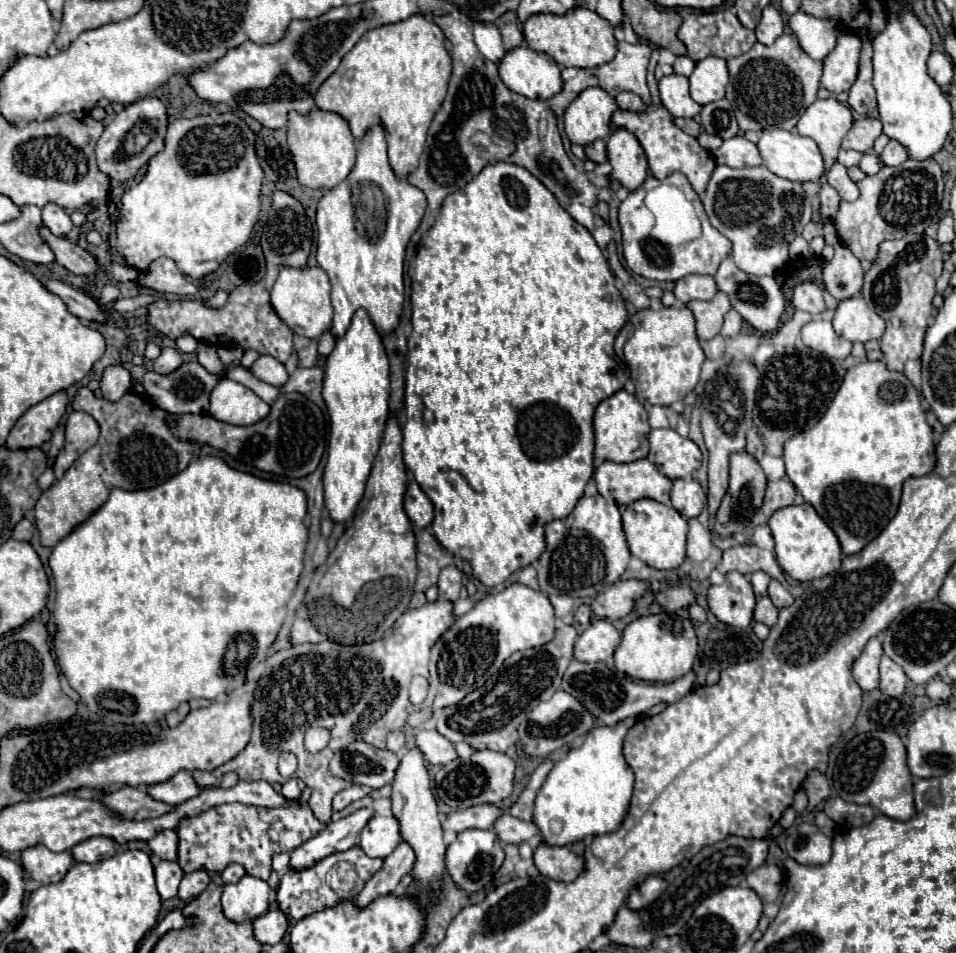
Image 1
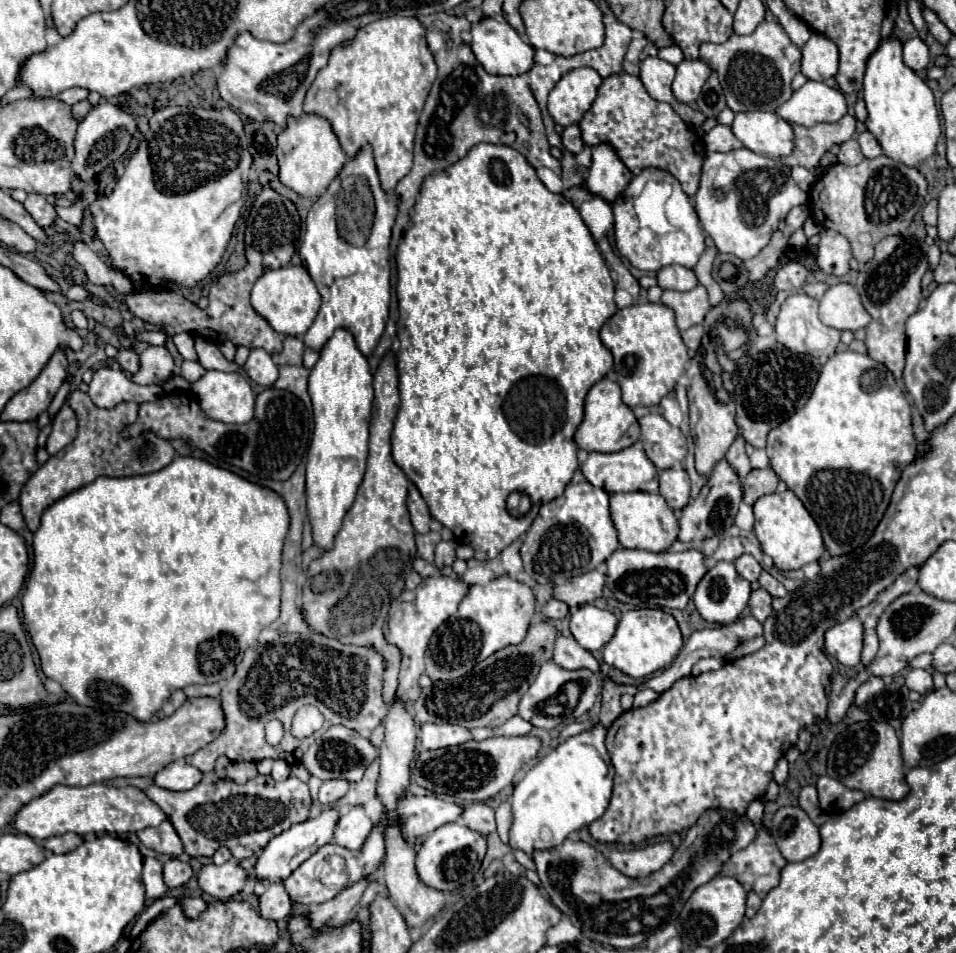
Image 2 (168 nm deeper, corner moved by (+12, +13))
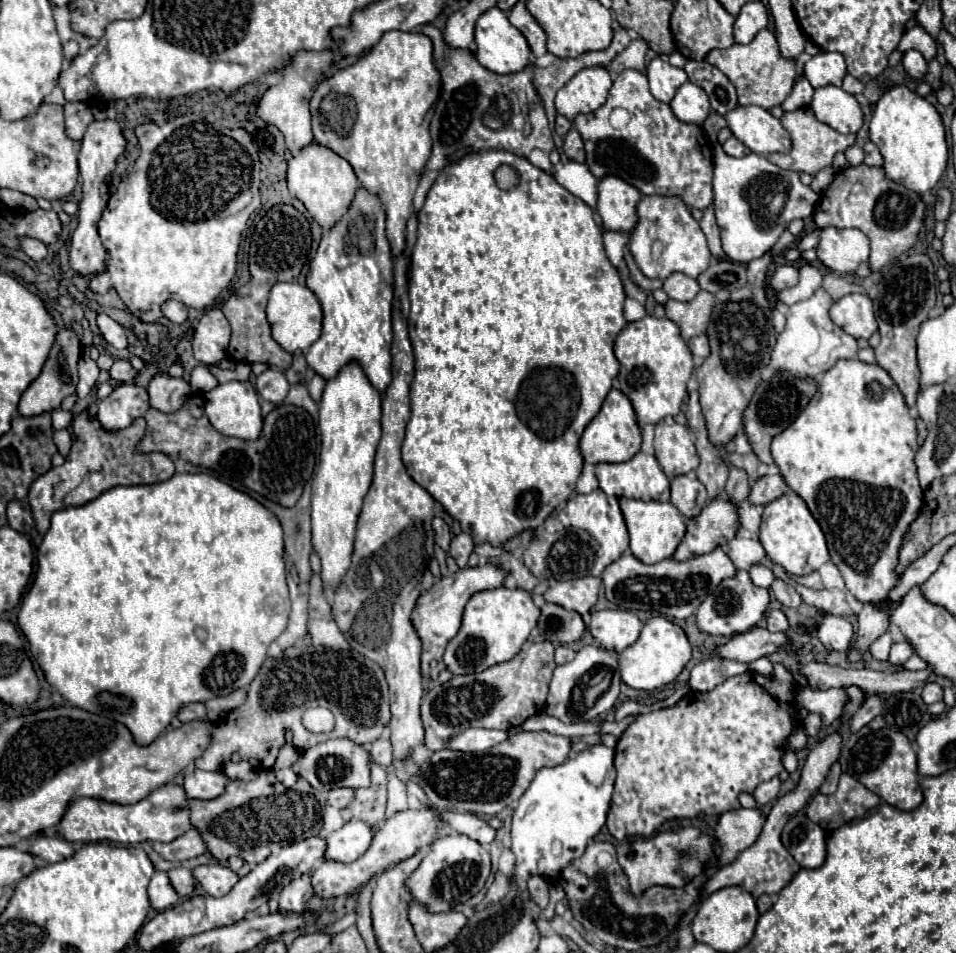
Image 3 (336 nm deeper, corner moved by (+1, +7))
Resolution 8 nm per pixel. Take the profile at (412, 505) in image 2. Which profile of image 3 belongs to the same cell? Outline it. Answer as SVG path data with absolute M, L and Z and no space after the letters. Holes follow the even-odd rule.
M437 515L433 521L433 529L435 529L435 543L443 549L449 551L449 543L451 543L451 531L447 527L447 523Z

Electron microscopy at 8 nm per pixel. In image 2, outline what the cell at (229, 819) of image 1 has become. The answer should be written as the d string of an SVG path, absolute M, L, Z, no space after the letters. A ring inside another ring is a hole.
M258 775L246 785L236 785L230 781L200 781L188 791L168 791L156 785L144 789L146 797L154 801L174 825L178 837L182 839L184 853L190 857L212 857L218 847L228 847L230 853L242 861L268 845L272 837L286 831L294 823L302 823L310 817L310 791L308 785L296 777L288 777L276 783L270 775ZM264 809L264 829L250 827L254 823L254 811Z

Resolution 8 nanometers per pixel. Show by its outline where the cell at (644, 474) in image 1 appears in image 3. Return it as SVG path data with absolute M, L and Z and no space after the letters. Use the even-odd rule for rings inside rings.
M643 451L625 463L599 463L595 475L600 489L609 497L669 501L669 479L657 459Z

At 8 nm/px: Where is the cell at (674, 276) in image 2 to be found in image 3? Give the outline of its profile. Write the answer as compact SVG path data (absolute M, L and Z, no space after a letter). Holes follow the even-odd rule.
M673 273L663 281L663 291L675 301L691 301L701 289L693 277L683 273Z

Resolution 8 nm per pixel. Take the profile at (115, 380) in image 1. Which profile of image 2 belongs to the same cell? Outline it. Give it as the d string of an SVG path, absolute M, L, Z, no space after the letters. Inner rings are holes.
M102 367L94 373L90 381L90 399L104 409L110 409L122 401L136 401L136 403L146 403L146 401L156 401L164 395L160 385L136 385L132 383L122 369L114 367Z

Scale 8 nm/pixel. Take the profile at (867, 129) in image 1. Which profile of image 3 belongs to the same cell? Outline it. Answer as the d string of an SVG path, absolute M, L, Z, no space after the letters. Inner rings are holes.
M801 107L797 111L783 113L781 125L785 127L785 131L791 137L791 151L789 153L771 153L767 159L781 169L791 169L791 171L797 171L797 173L803 171L803 173L815 175L819 169L829 167L833 163L833 157L835 157L837 151L845 151L847 147L851 147L855 143L853 133L843 135L843 133L837 133L835 129L827 127L825 123L819 123L809 107Z

